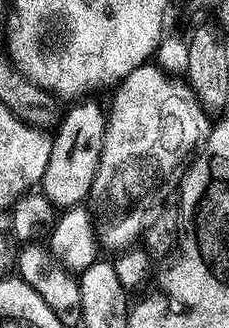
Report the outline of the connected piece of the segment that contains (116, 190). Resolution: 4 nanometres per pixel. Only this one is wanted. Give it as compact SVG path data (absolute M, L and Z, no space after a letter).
M144 64L134 69L129 76L118 83L113 93L115 96L111 104L112 111L107 114L101 160L89 195L89 209L100 243L106 249L108 246L111 252L118 252L132 245L142 235L149 221L149 215L156 209L154 206L158 204L159 197L170 188L171 181L173 186L185 163L196 153L197 147L206 138L209 114L198 101L188 82L177 76L168 76L155 64Z

